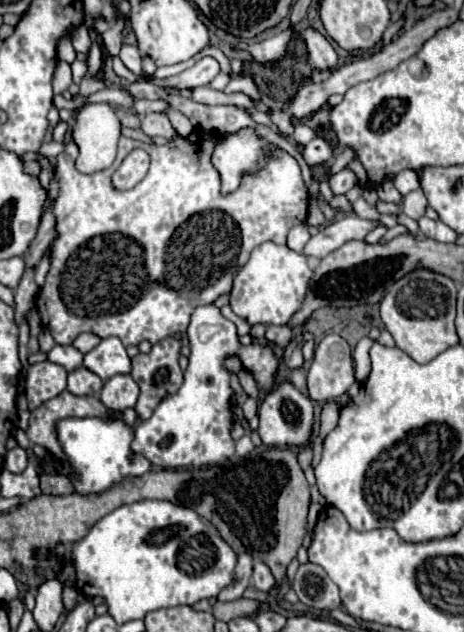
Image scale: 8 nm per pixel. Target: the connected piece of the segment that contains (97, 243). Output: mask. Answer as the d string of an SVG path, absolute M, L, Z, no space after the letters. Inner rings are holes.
M196 131L186 139L178 137L164 147L120 137L120 149L112 167L92 175L76 171L74 161L78 149L72 143L66 147L64 153L56 157L56 163L48 165L58 181L58 197L52 205L56 231L50 247L46 249L46 257L50 257L50 271L46 275L42 293L38 295L36 307L44 327L52 333L58 345L70 345L76 339L76 335L80 335L86 329L100 337L118 337L126 347L138 345L142 339L158 343L166 337L182 335L190 323L190 315L196 305L210 305L220 295L232 289L234 273L242 267L242 263L248 261L254 247L258 247L264 241L286 245L288 231L294 225L306 221L306 185L302 179L300 165L292 155L276 151L274 157L268 159L266 169L262 169L256 177L244 177L240 189L224 197L220 195L220 177L210 163L210 155L216 141L218 139L214 135L204 131ZM136 147L144 149L150 155L150 169L134 189L116 191L110 185L110 177L120 167L122 159ZM192 217L198 217L198 231L190 225ZM172 233L174 237L178 237L180 269L172 269L166 257L170 245L174 245ZM70 255L72 269L66 269Z

